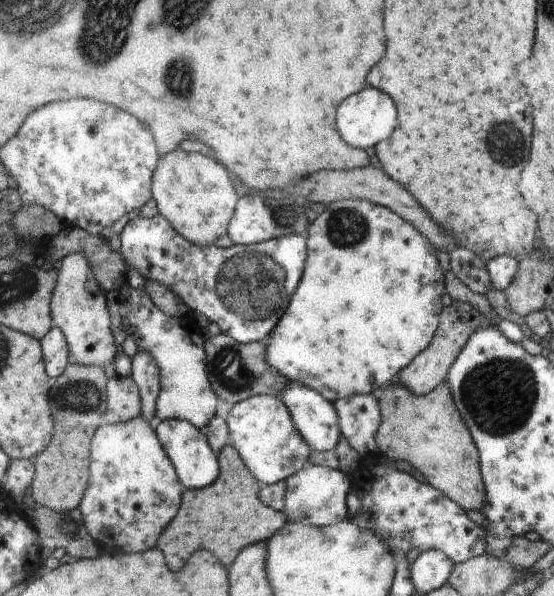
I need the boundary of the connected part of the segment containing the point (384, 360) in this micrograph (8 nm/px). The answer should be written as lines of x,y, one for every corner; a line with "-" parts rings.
363,199
337,200
326,206
325,211
308,226
307,239
308,247
311,248
311,261
306,261
307,277
303,277
303,285
298,285
295,301
290,301
291,309
287,308
287,317
282,317
283,321
279,320
279,329
275,329
275,333
270,333
271,341
266,342
266,360
283,377
317,390
327,401
342,400
355,394
372,394
389,381
393,382
398,373
431,343
437,323
441,323
441,297
445,293
445,281
437,261
437,248
414,225
399,217
399,214
395,215
394,210

